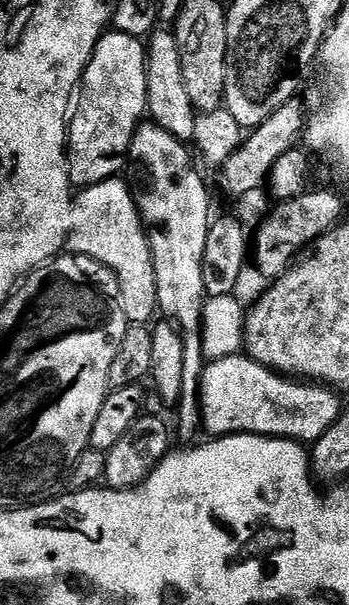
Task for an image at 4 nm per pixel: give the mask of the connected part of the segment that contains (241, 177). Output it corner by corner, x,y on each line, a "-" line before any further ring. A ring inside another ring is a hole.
295,98
284,102
284,106
277,108
263,124
253,129
243,139
239,148
222,164
217,173
218,184
228,195
243,198
254,194
261,184
265,185
269,181
274,163
299,143
298,140
304,132
304,112
302,116
300,101
301,99

